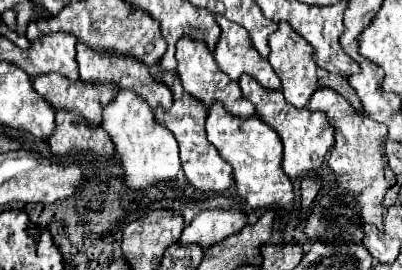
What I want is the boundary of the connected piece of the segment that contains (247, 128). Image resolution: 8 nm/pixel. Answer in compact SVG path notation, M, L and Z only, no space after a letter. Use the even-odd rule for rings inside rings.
M213 104L207 116L207 138L209 142L215 144L221 158L229 162L229 166L233 168L233 180L235 180L239 198L253 210L279 208L281 224L285 226L295 194L293 194L291 180L287 180L287 176L281 170L283 144L277 132L265 126L257 116L249 120L239 120L239 118L233 118L229 112L225 112L223 106Z

